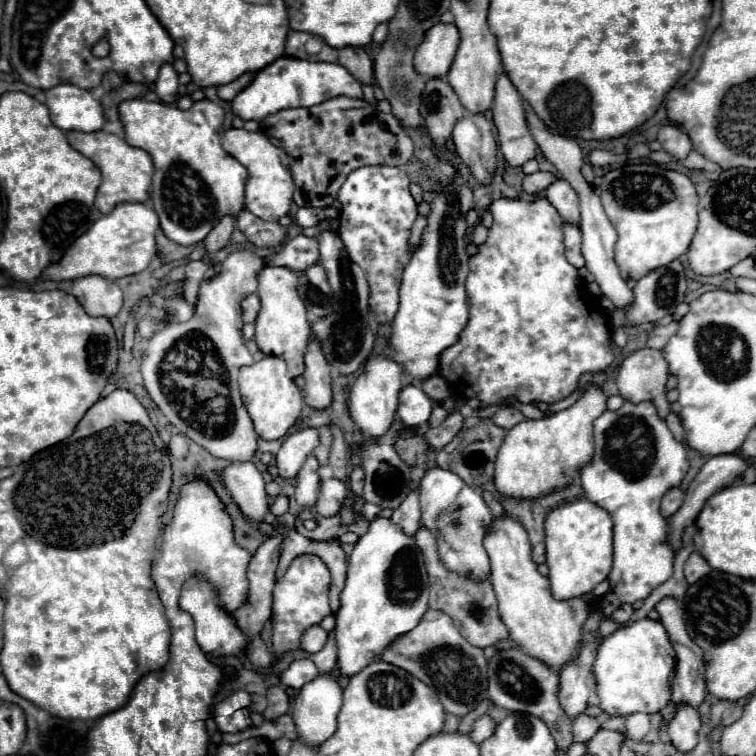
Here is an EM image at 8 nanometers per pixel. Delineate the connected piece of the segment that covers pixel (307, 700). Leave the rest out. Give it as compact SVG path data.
M334 674L328 676L318 676L316 680L308 682L304 688L300 688L294 706L292 706L292 718L296 724L298 740L304 746L320 746L324 744L334 732L336 732L336 714L342 706L342 688L340 682Z

